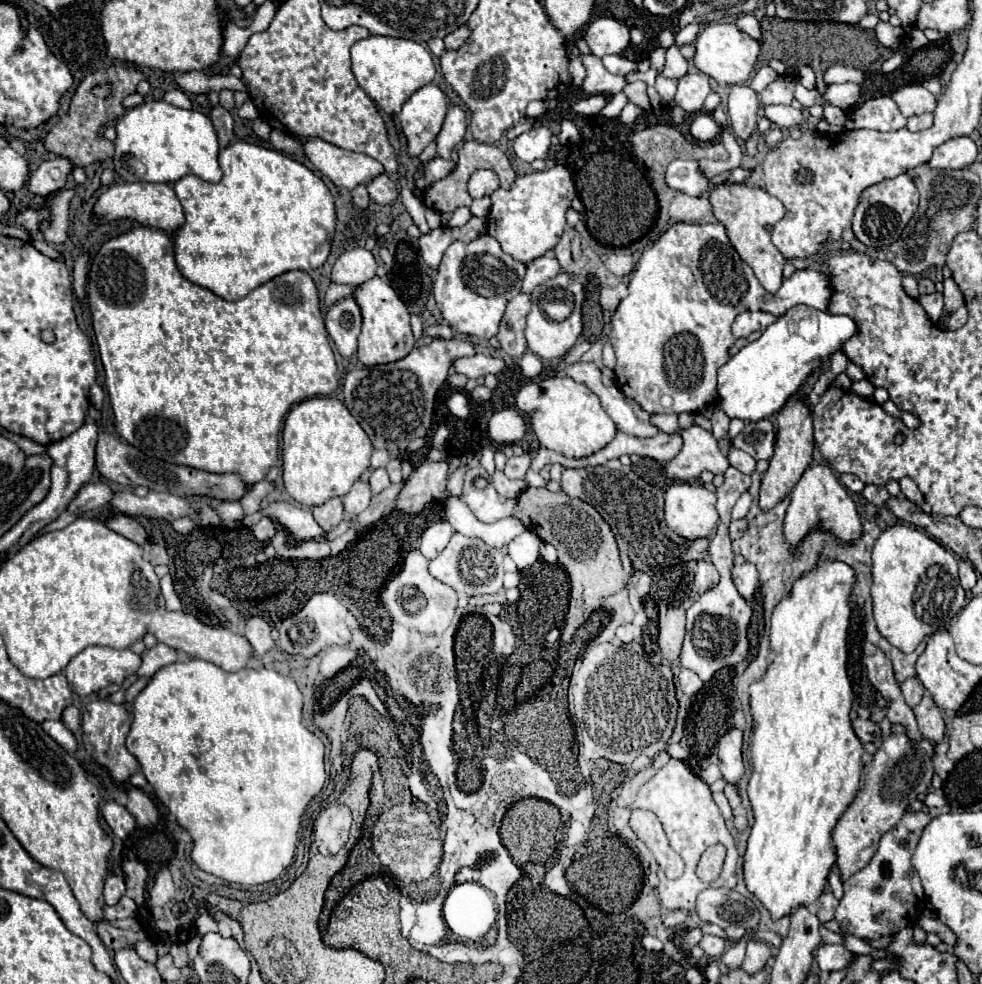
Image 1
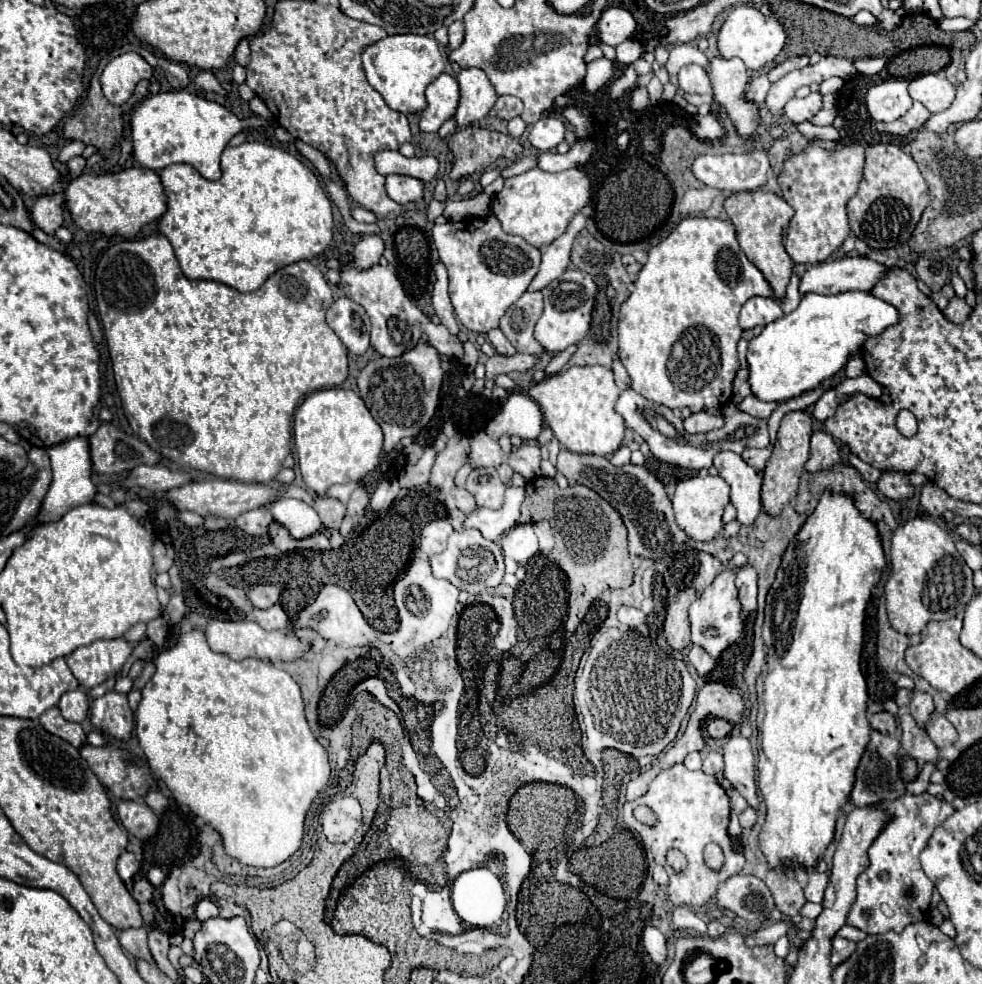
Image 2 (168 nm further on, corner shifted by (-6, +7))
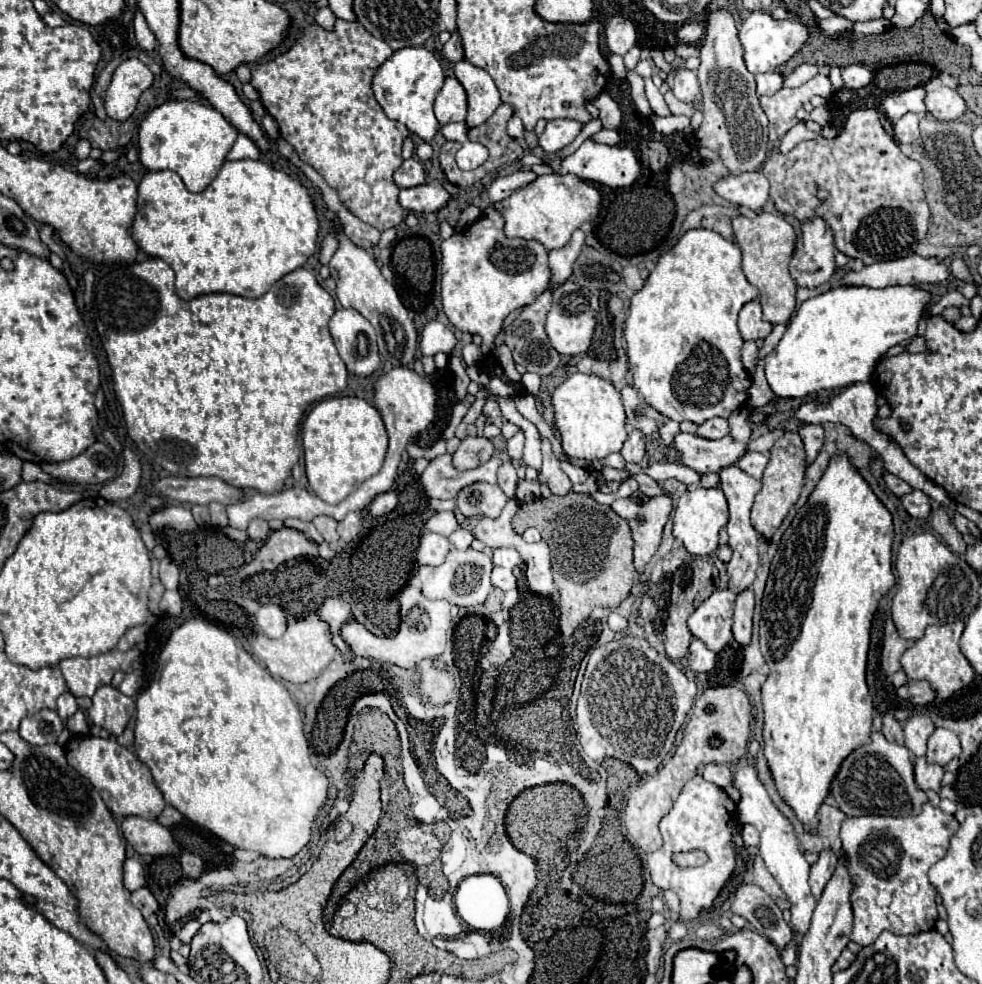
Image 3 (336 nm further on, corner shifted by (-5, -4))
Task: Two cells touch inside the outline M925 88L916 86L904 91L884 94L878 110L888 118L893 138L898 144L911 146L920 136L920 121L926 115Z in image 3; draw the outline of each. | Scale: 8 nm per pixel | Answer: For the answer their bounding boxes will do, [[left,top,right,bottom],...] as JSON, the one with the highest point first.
[[878,86,926,125],[891,112,922,146]]

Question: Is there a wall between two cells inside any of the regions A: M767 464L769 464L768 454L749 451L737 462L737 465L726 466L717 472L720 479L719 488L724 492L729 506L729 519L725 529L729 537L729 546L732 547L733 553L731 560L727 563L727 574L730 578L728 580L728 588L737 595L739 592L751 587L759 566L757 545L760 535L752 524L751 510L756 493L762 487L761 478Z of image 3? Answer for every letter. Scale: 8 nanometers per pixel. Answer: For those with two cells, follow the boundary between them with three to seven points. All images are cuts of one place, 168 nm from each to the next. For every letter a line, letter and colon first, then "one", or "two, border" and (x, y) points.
A: two, border (736, 465), (748, 473), (760, 480)

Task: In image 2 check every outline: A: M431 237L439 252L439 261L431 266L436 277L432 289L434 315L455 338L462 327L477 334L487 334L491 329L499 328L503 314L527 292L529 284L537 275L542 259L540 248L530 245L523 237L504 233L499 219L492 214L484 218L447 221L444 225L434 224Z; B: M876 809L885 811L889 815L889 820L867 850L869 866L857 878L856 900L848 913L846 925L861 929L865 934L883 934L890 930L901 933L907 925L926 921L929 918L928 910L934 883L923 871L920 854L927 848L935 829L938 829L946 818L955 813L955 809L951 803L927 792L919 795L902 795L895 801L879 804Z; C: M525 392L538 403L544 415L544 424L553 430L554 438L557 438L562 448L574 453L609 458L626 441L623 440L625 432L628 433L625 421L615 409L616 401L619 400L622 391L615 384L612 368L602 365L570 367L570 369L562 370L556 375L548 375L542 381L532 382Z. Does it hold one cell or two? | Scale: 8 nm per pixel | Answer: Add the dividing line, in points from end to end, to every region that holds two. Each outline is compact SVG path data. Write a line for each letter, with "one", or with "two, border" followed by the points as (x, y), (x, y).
A: two, border (440, 259), (447, 273), (447, 291), (453, 314), (461, 327)
B: one
C: one

